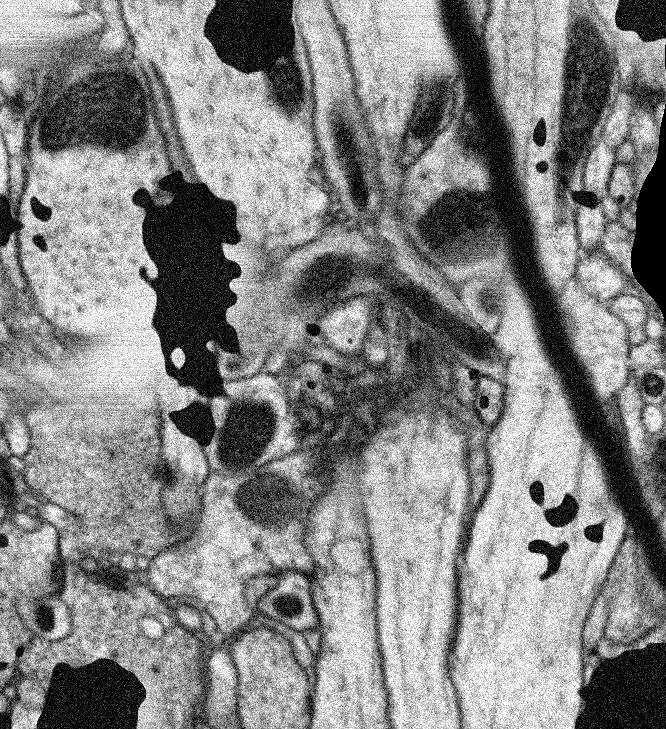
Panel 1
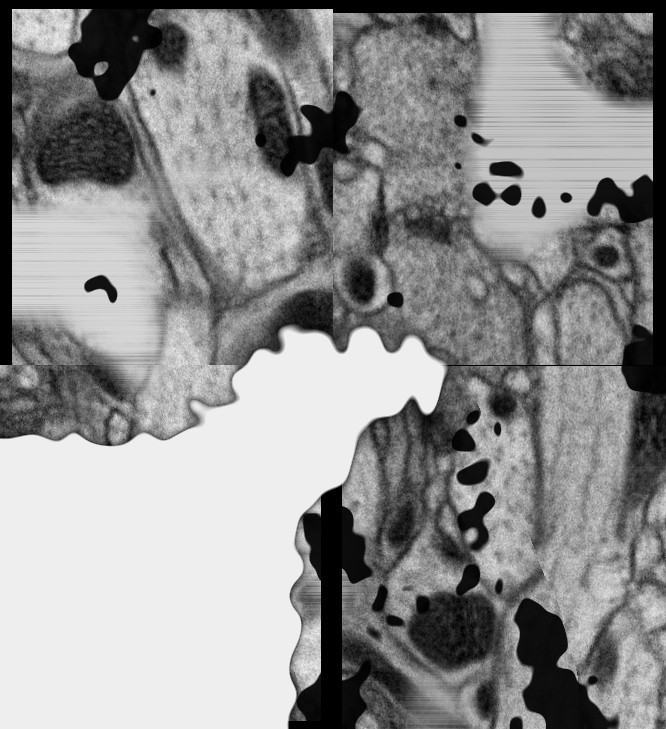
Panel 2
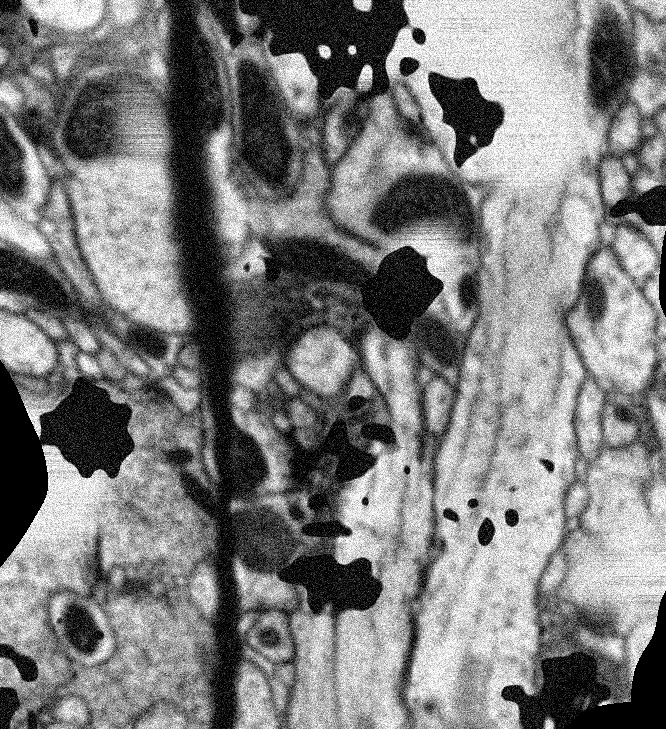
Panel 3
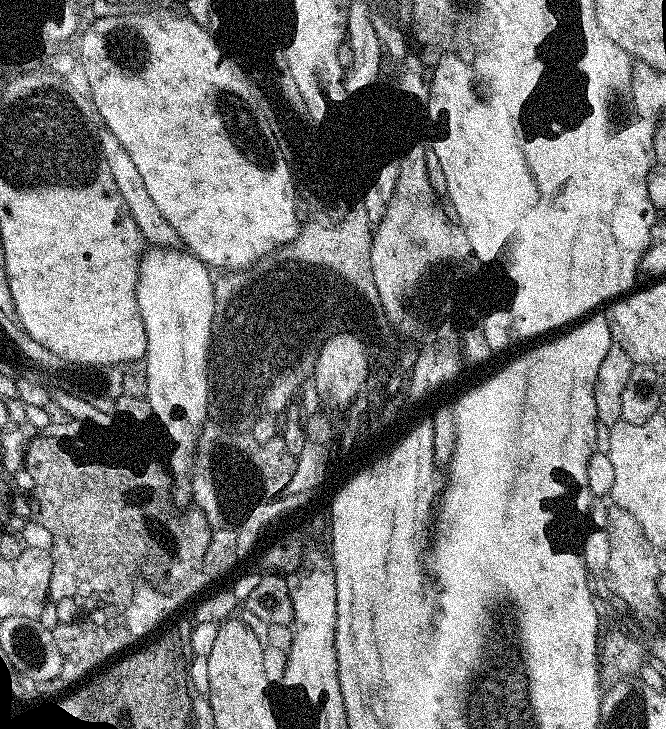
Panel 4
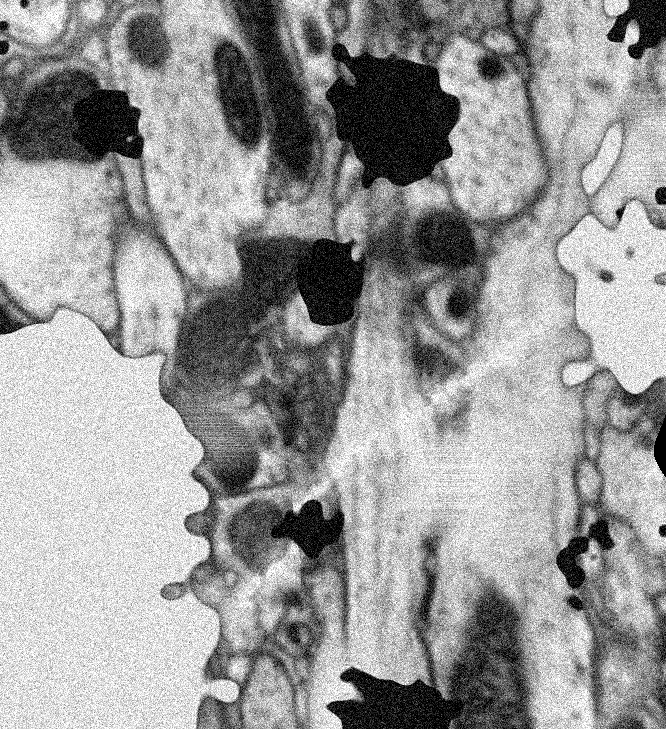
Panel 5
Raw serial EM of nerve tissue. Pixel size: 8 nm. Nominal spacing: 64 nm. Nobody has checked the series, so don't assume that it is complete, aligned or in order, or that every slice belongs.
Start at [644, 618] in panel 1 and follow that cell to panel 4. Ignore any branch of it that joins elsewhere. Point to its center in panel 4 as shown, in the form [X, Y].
[634, 563]

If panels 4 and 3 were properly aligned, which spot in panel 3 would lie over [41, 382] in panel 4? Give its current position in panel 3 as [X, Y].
[100, 334]

